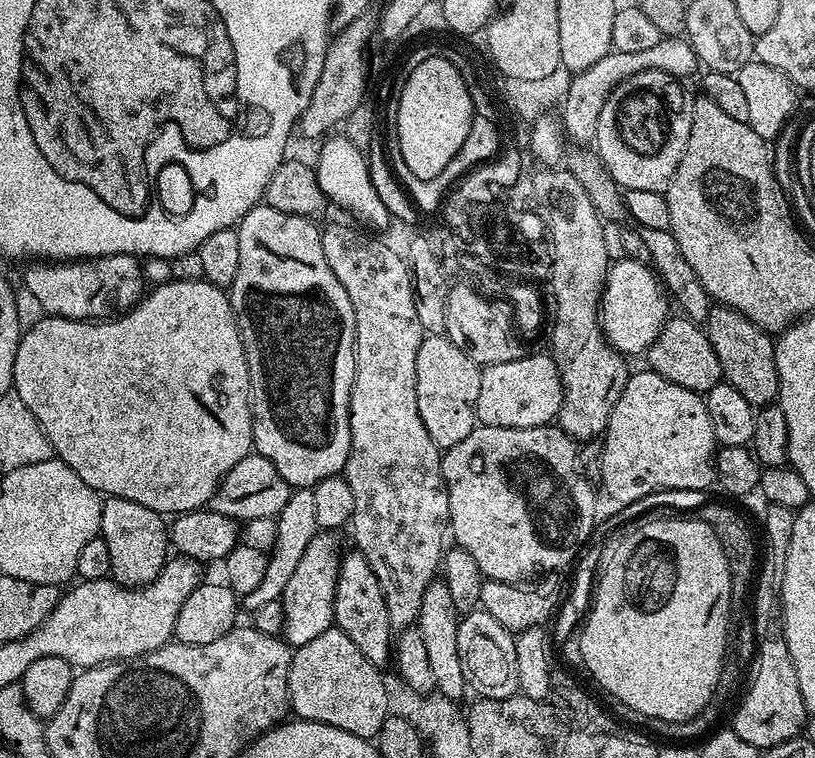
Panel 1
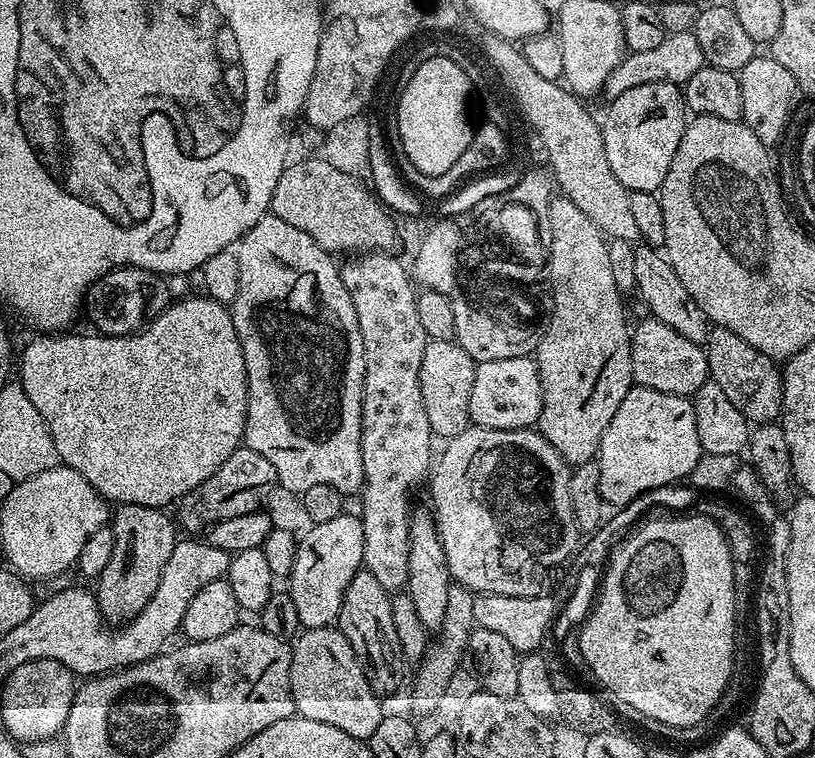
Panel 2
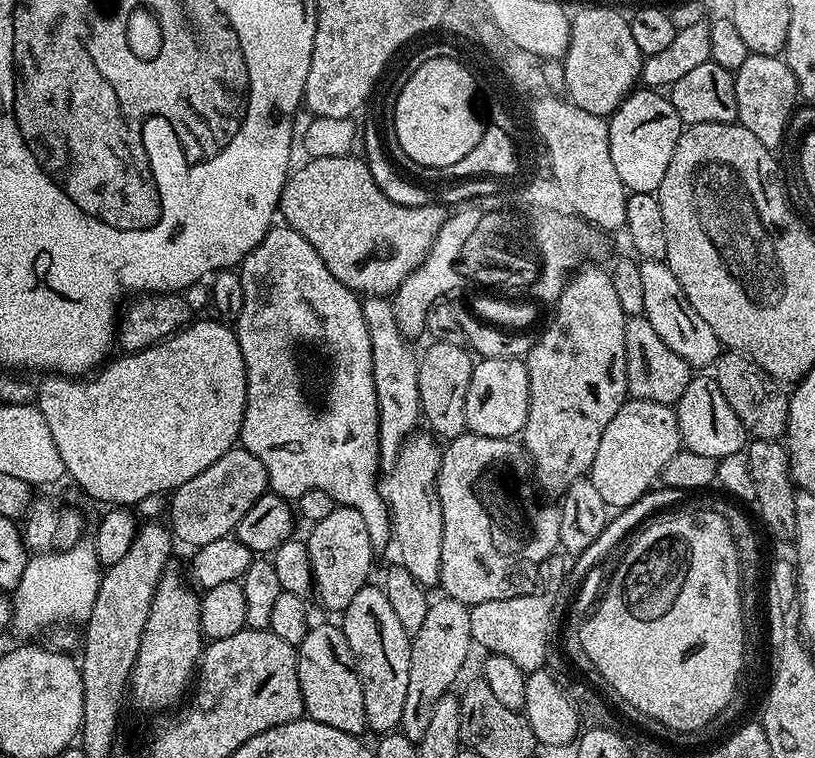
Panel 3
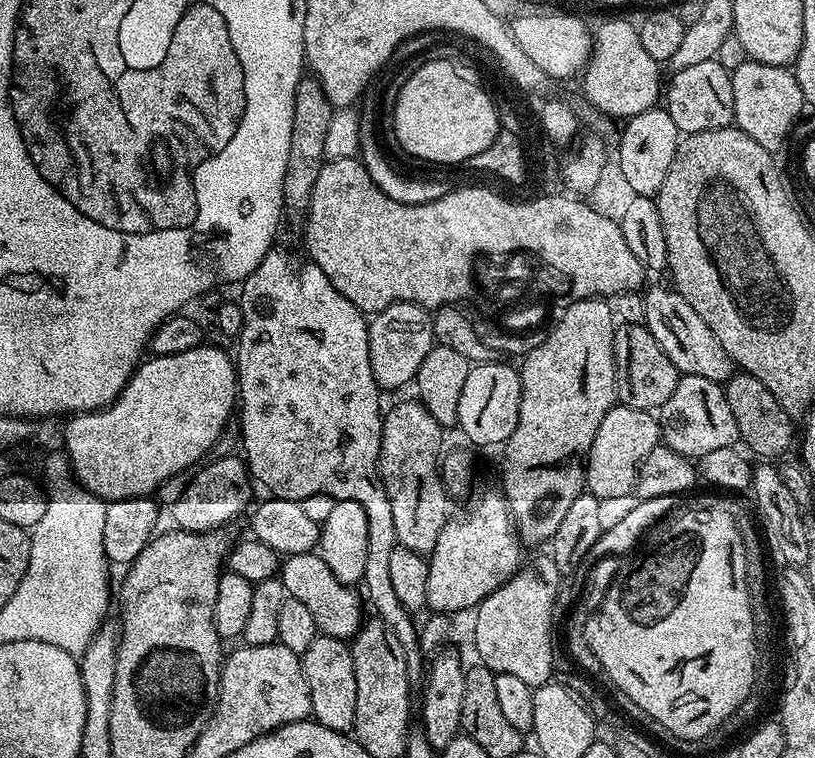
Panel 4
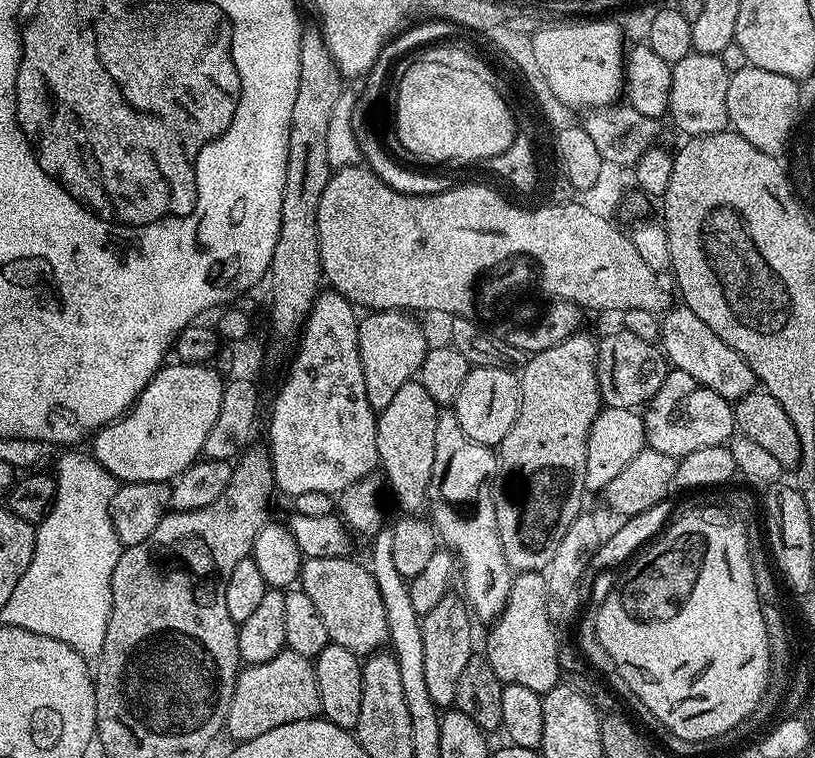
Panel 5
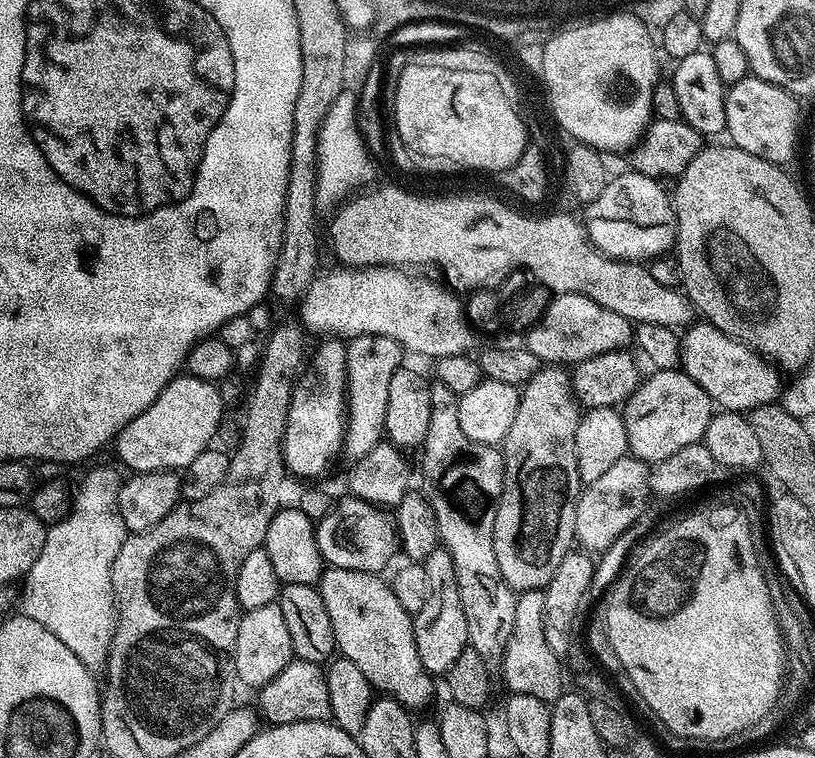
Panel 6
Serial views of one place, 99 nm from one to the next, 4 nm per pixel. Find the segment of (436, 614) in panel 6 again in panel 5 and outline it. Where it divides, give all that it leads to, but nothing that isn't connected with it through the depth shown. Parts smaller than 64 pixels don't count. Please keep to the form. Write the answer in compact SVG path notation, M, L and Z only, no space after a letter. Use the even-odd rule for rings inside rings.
M449 594L430 610L430 614L422 617L422 646L426 650L424 674L426 674L426 686L430 693L430 702L434 702L437 708L448 710L455 705L456 691L458 690L458 678L466 662L474 655L472 648L472 624L473 617L470 609L459 595Z

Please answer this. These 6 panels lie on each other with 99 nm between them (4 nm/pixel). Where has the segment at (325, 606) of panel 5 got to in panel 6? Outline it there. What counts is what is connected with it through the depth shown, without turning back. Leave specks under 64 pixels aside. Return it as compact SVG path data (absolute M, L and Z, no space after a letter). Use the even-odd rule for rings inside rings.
M331 566L325 567L324 573L320 575L318 581L318 587L320 593L322 594L322 602L326 602L326 610L330 613L330 626L334 626L334 642L336 643L336 652L339 655L346 657L350 662L354 662L354 666L358 666L358 670L362 670L362 674L366 674L366 678L369 682L372 683L373 689L380 690L382 688L384 691L383 693L389 694L393 699L396 699L399 704L404 705L405 708L409 710L415 710L415 708L420 708L423 706L424 703L427 702L428 699L432 696L432 683L434 683L433 677L430 675L428 671L424 669L422 666L422 658L418 658L418 646L414 642L414 634L412 633L412 616L406 609L402 606L402 602L398 602L398 598L394 594L394 590L392 589L391 583L387 579L383 580L385 577L383 575L377 574L375 572L363 572L362 570L346 570L345 568L333 568Z

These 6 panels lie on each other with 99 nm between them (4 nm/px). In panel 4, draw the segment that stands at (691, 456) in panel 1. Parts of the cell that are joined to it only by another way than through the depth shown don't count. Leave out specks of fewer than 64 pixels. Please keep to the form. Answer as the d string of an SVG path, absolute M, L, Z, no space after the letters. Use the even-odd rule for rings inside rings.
M611 408L594 434L594 442L586 457L584 482L587 491L600 499L620 500L623 496L632 496L636 486L636 476L640 472L640 463L650 454L650 450L661 447L659 419L651 411L643 408Z

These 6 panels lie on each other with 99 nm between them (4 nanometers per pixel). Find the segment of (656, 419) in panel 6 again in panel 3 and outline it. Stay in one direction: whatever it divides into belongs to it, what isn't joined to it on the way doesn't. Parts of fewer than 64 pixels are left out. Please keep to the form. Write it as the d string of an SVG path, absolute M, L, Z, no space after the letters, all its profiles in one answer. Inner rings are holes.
M708 374L693 375L686 386L686 394L674 405L678 418L680 443L694 454L702 454L706 458L721 460L726 454L738 454L745 451L746 433L742 422L738 420L725 395L718 388L718 382Z

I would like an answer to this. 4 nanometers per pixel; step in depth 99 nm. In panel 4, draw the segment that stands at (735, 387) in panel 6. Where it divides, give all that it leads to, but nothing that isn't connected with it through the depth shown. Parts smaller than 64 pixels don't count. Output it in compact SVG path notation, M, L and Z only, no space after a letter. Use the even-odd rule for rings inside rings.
M649 287L643 293L646 302L644 325L648 327L650 334L654 334L658 346L666 350L666 358L674 362L674 366L681 374L727 382L734 375L730 354L722 350L722 342L714 338L710 326L706 326L706 322L702 322L698 314L694 314L694 306L690 306L690 302L686 302L686 298L682 298L682 294L677 292L675 287L667 287L652 289Z

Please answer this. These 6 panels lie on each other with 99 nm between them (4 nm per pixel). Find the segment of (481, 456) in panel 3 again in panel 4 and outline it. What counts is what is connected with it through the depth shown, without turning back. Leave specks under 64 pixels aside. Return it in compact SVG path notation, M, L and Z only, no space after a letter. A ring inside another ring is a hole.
M493 488L476 497L473 495L467 501L468 509L461 516L453 515L442 534L438 534L438 542L427 557L426 602L433 613L453 614L463 608L475 609L522 567L520 535L516 533L508 499L503 491Z

